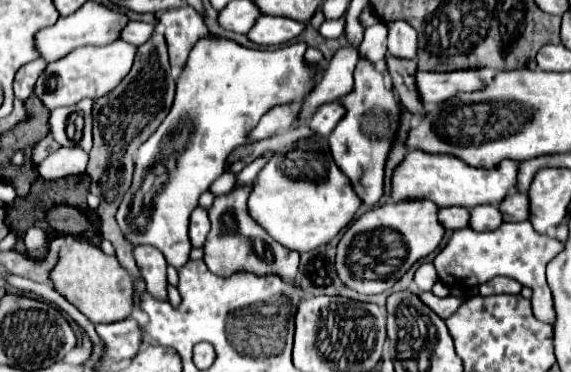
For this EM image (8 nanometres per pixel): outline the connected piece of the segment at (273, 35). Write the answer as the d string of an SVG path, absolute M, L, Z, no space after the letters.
M260 16L246 36L258 46L278 46L296 38L302 30L304 30L304 24L298 24L290 18Z

